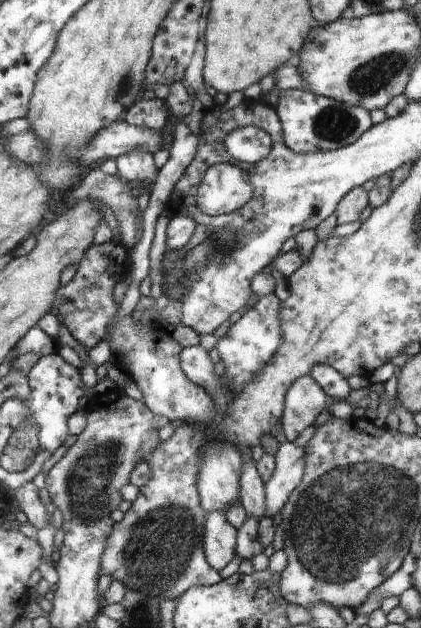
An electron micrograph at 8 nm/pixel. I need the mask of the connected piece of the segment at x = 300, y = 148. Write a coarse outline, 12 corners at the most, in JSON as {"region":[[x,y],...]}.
{"region":[[280,90],[274,109],[296,153],[349,146],[363,107]]}

